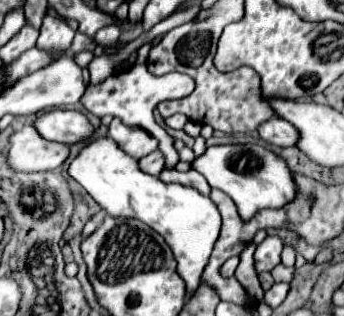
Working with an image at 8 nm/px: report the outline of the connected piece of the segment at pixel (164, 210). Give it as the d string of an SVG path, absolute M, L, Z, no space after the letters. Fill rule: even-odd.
M93 137L89 141L89 145L85 145L77 157L71 161L69 169L67 169L69 177L75 179L109 215L113 217L137 217L143 223L147 223L149 227L153 227L157 233L161 233L161 237L167 241L167 245L171 247L175 261L177 261L177 271L181 273L181 277L185 279L187 285L187 293L185 299L191 299L193 293L197 291L199 283L201 283L201 273L205 269L205 265L209 263L209 255L213 251L213 245L219 237L219 229L221 229L221 215L219 209L215 207L215 203L201 195L197 189L193 187L185 187L185 185L177 185L177 183L163 183L153 175L143 173L137 167L137 159L133 159L131 155L127 155L111 137Z

